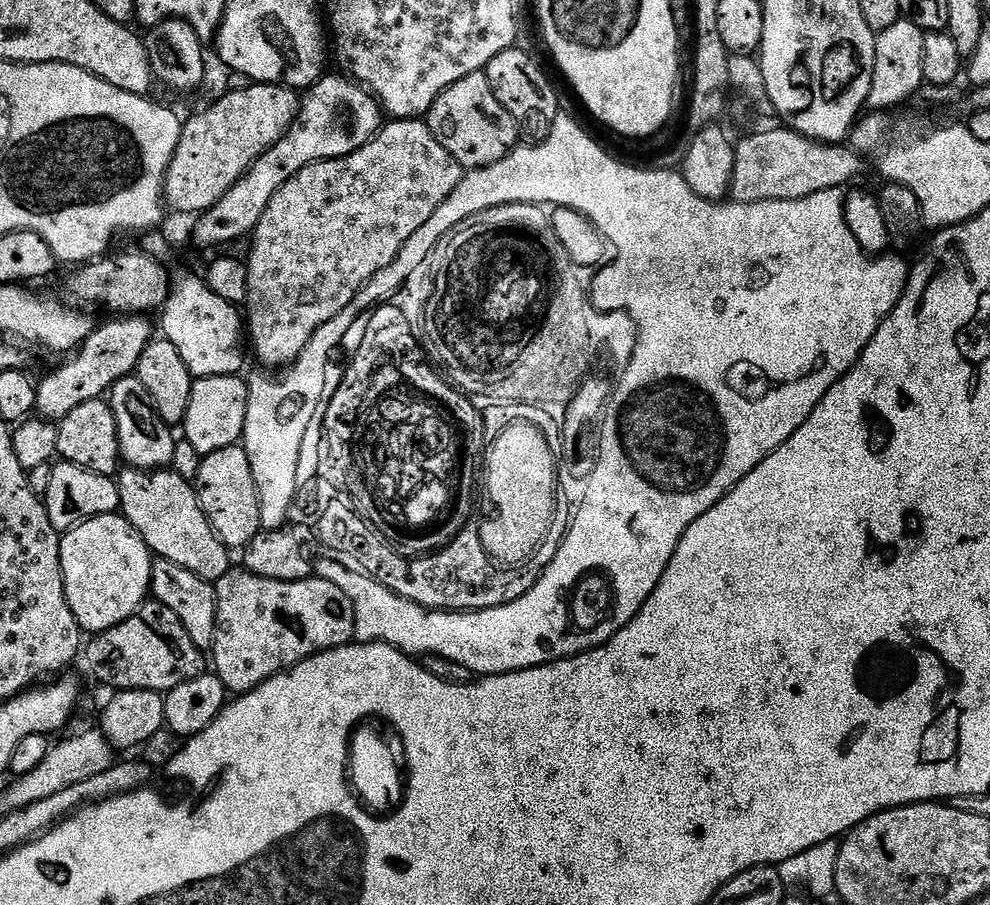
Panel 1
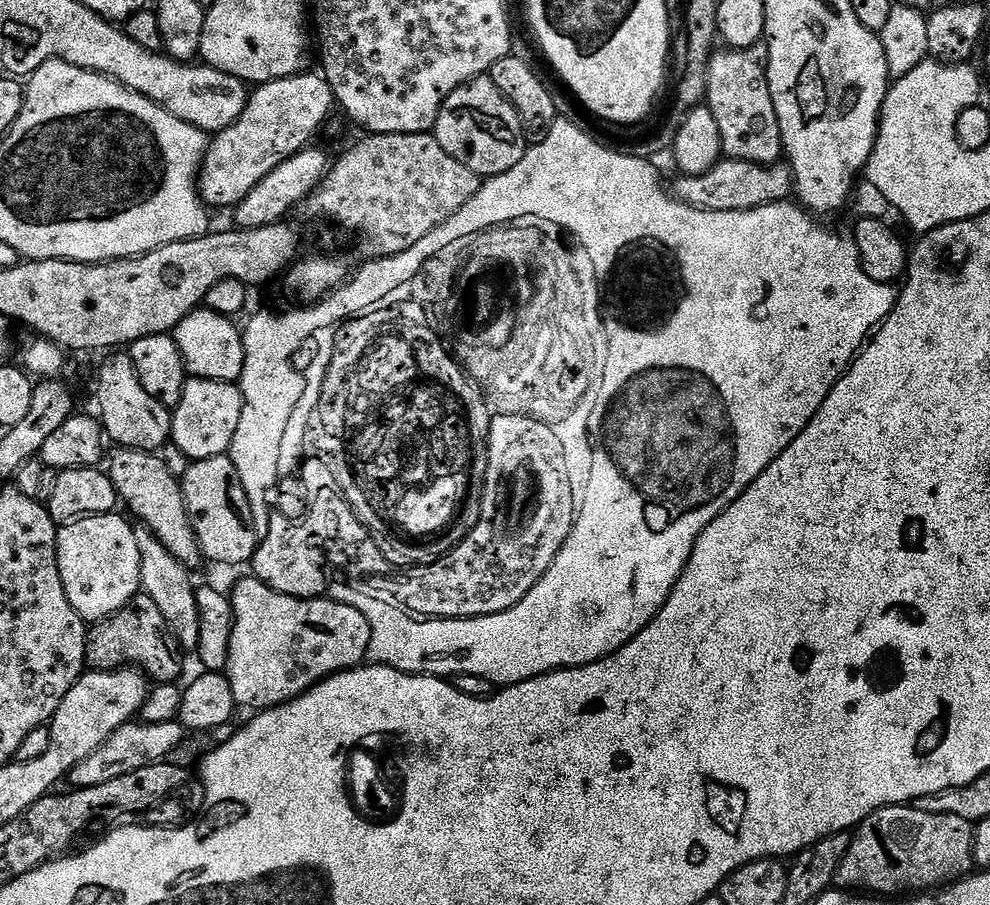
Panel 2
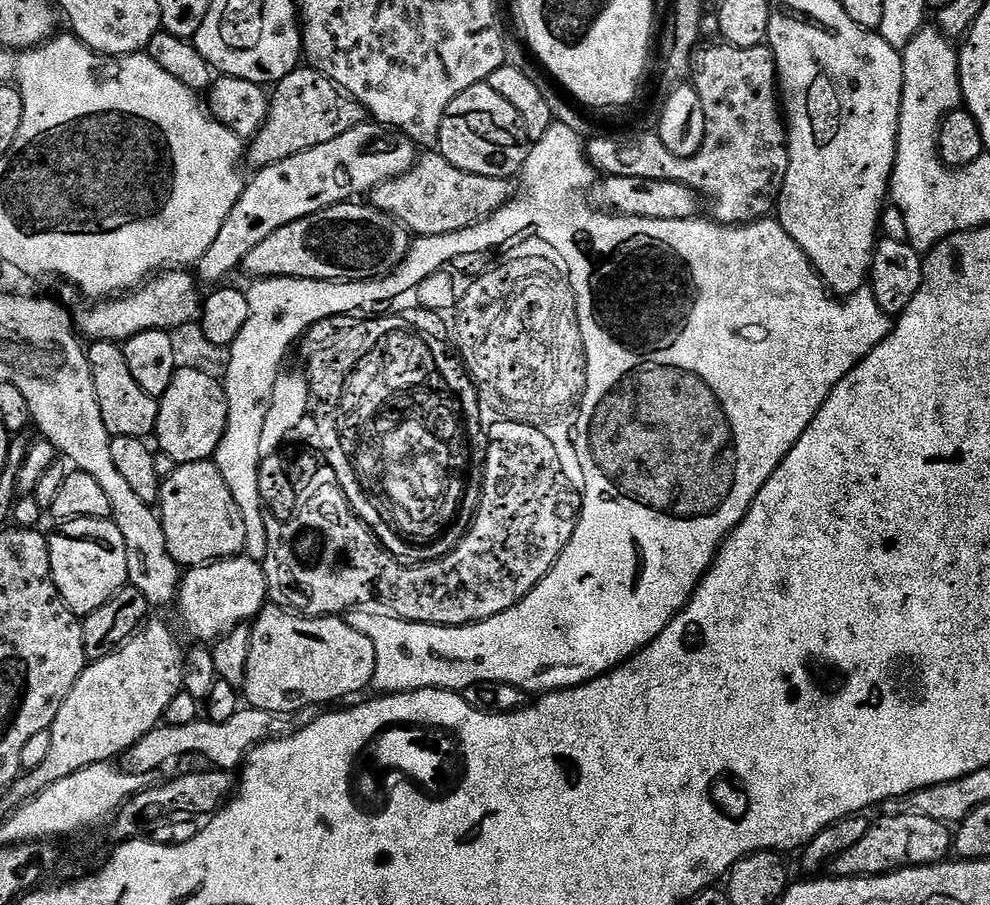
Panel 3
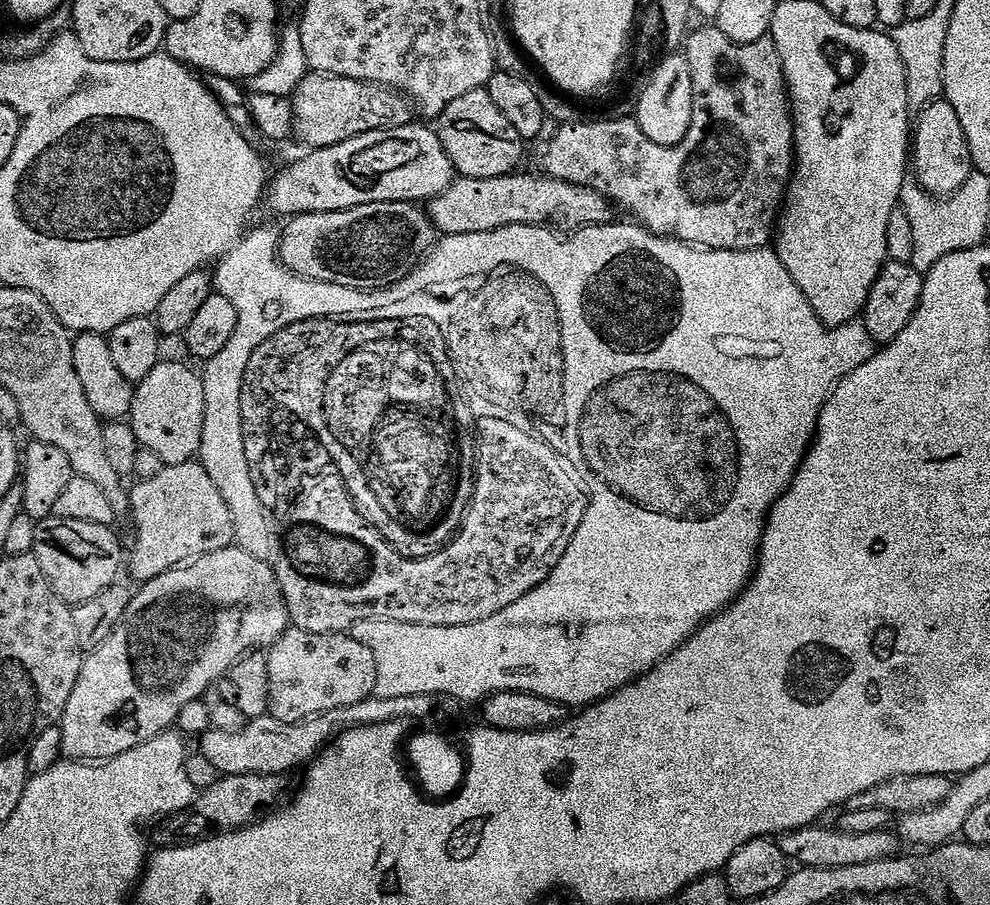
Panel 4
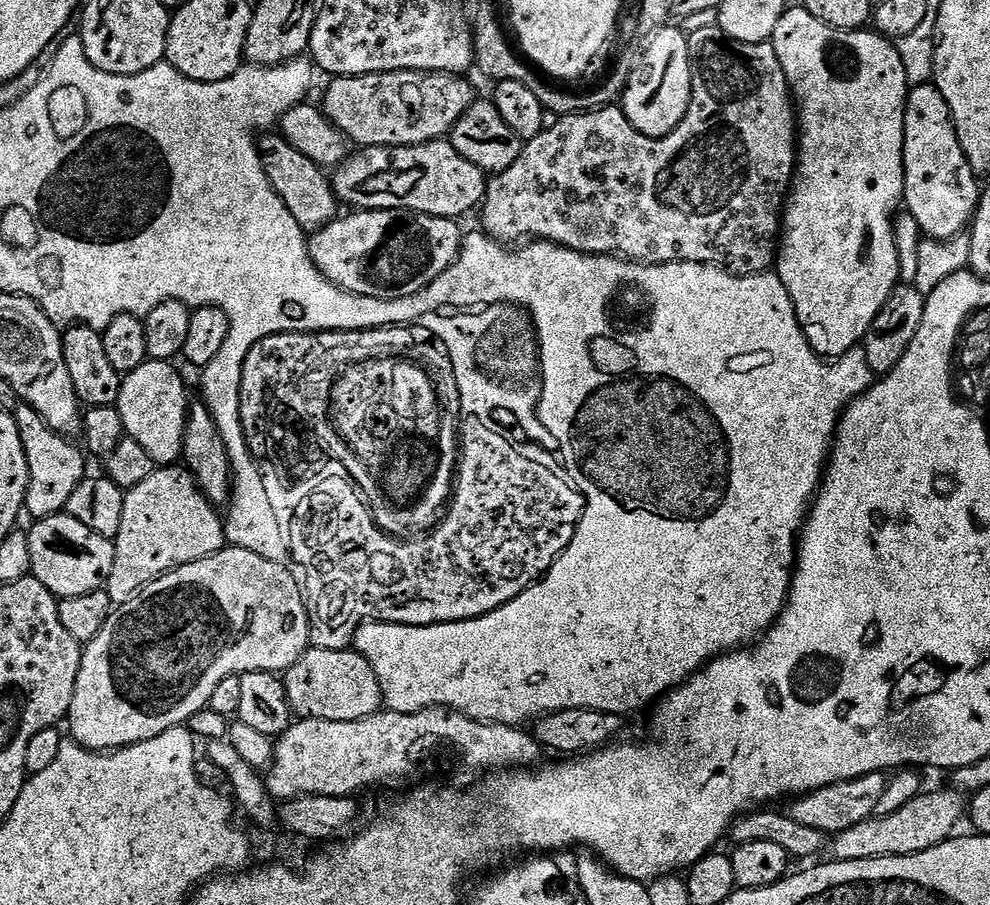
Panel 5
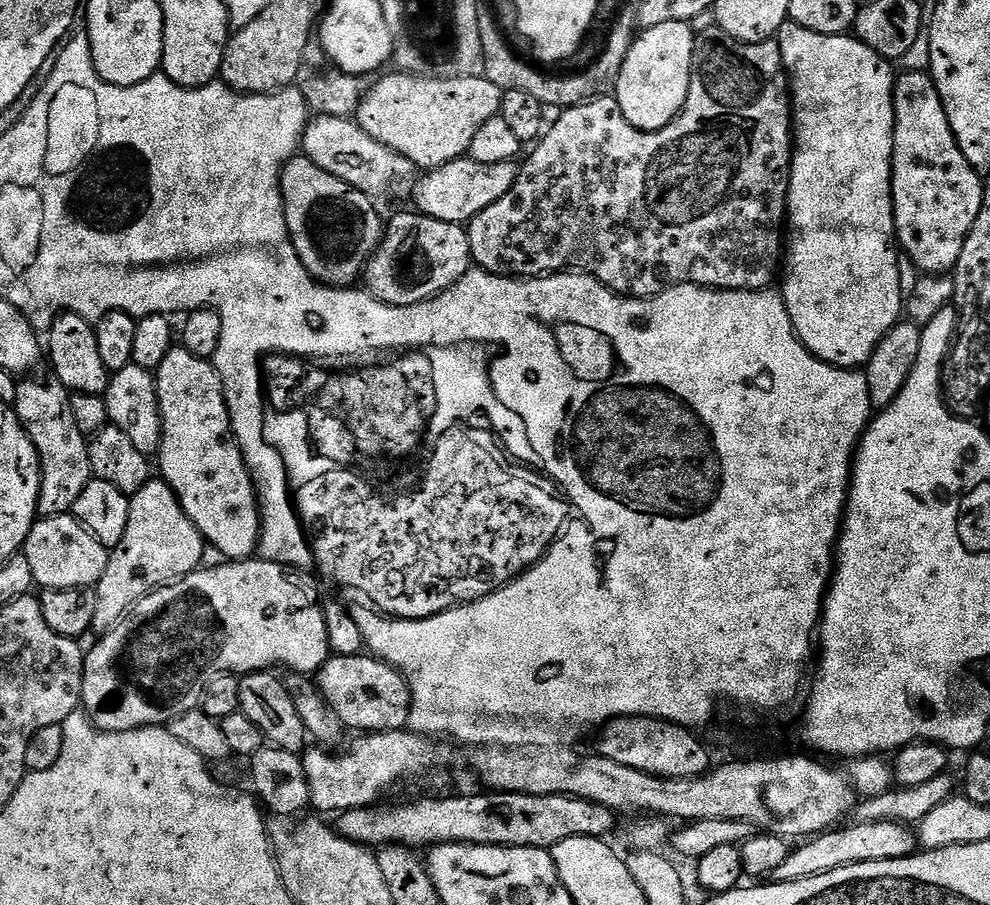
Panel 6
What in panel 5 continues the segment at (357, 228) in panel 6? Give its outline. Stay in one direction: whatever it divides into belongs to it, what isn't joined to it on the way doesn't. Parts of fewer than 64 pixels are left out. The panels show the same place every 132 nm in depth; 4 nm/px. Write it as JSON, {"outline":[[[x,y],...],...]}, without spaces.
{"outline":[[[280,134],[261,135],[258,147],[262,170],[266,170],[270,186],[276,191],[278,198],[282,198],[286,210],[294,214],[294,222],[298,222],[298,226],[302,226],[305,233],[317,232],[319,228],[325,228],[331,220],[337,219],[336,191],[332,188],[332,181],[323,167],[315,164],[306,155],[300,154]]]}

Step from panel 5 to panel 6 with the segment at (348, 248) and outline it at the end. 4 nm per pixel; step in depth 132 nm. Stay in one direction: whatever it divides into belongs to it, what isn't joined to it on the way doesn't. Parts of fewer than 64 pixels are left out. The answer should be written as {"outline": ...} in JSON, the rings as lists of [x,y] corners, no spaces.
{"outline":[[[419,210],[400,212],[387,221],[384,236],[366,269],[367,291],[376,299],[409,308],[454,286],[473,267],[467,227],[425,216]]]}

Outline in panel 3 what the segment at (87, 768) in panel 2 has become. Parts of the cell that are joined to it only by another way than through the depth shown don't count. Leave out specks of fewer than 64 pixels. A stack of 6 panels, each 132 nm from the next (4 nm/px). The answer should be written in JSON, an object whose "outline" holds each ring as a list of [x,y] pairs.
{"outline":[[[244,706],[234,714],[234,718],[226,722],[198,718],[186,726],[170,726],[161,723],[124,753],[122,768],[132,776],[148,778],[155,768],[168,763],[171,765],[179,760],[182,754],[206,754],[209,765],[220,770],[236,770],[248,759],[248,754],[253,748],[257,748],[259,744],[265,744],[268,740],[279,740],[281,736],[297,732],[299,728],[304,728],[311,720],[315,720],[317,715],[316,708],[303,708],[290,714],[278,714],[270,710]]]}

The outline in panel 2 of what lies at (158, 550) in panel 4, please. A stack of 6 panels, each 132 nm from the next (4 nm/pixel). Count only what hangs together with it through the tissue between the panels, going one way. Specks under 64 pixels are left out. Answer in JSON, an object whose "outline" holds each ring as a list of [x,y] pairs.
{"outline":[[[231,455],[191,461],[180,481],[180,489],[201,557],[216,564],[247,565],[256,553],[258,522],[252,516],[250,498],[246,498],[246,490],[242,490],[242,478],[238,478],[238,470],[234,470]]]}

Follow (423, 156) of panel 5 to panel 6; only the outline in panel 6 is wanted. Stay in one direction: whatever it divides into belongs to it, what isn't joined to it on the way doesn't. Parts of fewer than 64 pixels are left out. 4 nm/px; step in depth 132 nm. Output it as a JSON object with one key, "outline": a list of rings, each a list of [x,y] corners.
{"outline":[[[461,158],[441,168],[431,169],[420,180],[416,188],[415,207],[425,216],[433,216],[442,222],[454,222],[467,225],[486,206],[494,206],[498,198],[510,194],[517,178],[520,177],[521,165],[516,160],[490,162],[483,164],[471,158]]]}

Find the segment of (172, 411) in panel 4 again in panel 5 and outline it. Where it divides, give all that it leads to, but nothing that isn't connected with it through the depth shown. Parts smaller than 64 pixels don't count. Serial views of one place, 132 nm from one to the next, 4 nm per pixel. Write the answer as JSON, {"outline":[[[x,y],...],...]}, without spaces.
{"outline":[[[145,360],[138,370],[127,373],[121,379],[120,393],[114,405],[118,414],[122,414],[125,437],[138,442],[138,446],[150,454],[157,466],[175,465],[184,454],[184,431],[190,399],[176,366],[167,360]]]}

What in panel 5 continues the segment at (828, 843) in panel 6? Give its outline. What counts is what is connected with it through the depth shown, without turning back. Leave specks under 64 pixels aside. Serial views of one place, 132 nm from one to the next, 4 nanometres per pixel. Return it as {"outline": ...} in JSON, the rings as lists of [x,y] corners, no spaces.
{"outline":[[[925,791],[914,802],[902,806],[895,814],[871,816],[850,830],[835,833],[830,840],[831,859],[838,860],[873,860],[891,856],[913,856],[943,844],[957,831],[956,827],[966,816],[966,796],[962,792],[928,792]]]}

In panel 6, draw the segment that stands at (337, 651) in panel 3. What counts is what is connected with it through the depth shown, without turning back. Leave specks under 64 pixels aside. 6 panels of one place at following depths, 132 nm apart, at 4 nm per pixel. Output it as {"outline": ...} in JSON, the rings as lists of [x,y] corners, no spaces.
{"outline":[[[329,655],[314,679],[326,702],[330,702],[334,714],[342,718],[345,729],[357,728],[360,734],[402,732],[407,729],[412,709],[410,686],[397,668],[391,668],[375,656]]]}

